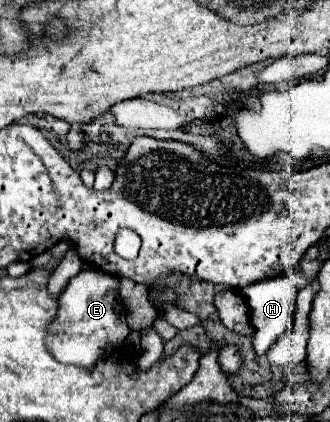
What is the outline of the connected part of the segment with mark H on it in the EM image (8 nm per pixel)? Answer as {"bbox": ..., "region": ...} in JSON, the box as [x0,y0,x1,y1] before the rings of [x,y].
{"bbox":[241,276,299,356],"region":[[[277,276],[275,280],[261,280],[259,284],[251,284],[251,286],[243,288],[241,292],[243,292],[243,296],[251,308],[251,324],[255,328],[255,334],[253,334],[255,352],[259,356],[263,356],[291,328],[299,290],[293,286],[289,276]]]}

